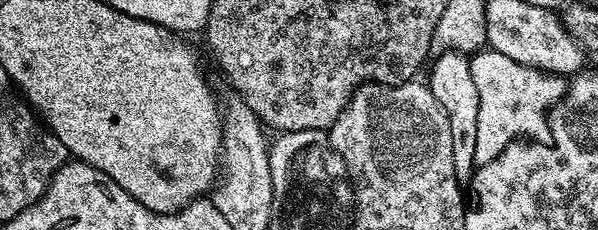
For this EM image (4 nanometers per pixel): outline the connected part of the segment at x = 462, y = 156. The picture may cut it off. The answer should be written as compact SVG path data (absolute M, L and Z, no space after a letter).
M449 50L435 58L437 60L432 66L428 85L450 122L455 174L464 184L472 178L476 166L474 149L478 132L478 90L474 84L471 61L465 53Z

